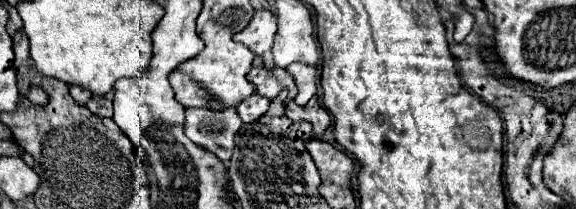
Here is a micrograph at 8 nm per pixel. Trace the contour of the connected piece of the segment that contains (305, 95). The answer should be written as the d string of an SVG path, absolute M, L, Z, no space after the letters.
M296 62L296 64L290 64L286 70L294 76L298 86L298 96L294 98L294 102L304 106L316 94L316 68Z

